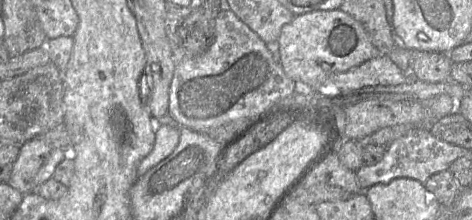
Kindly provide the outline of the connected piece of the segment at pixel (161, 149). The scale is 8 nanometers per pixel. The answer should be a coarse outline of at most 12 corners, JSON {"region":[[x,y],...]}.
{"region":[[166,114],[153,149],[139,163],[138,178],[172,154],[180,128]]}

